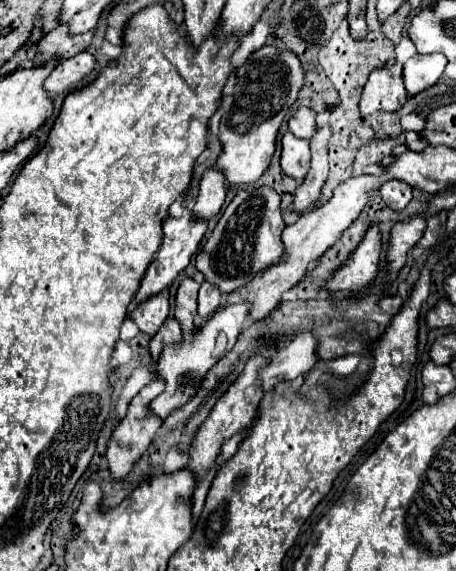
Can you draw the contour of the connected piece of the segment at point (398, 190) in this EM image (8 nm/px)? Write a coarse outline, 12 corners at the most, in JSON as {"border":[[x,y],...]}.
{"border":[[389,180],[381,186],[385,204],[403,210],[413,188],[401,180]]}

